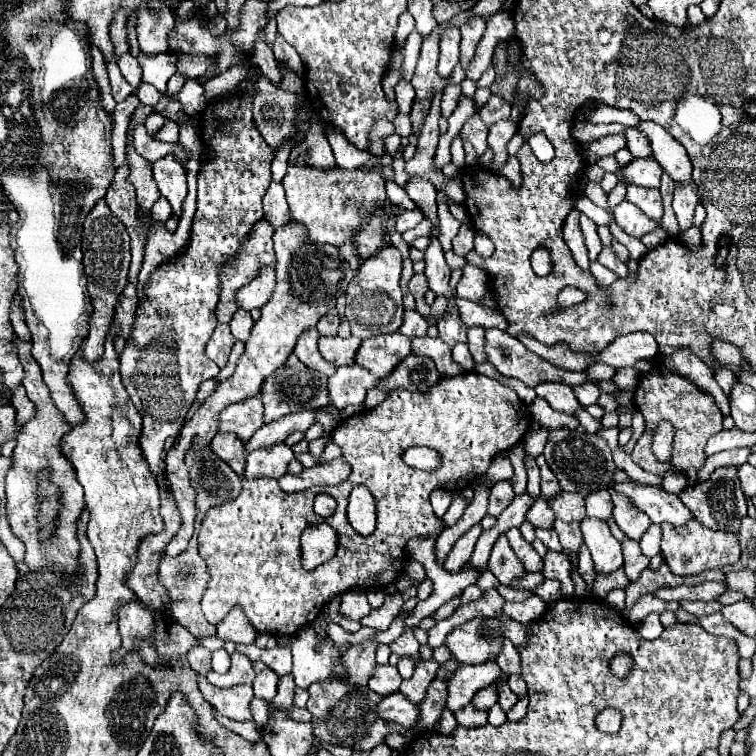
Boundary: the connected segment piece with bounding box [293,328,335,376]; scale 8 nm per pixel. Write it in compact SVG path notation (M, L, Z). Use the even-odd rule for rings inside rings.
M313 328L313 330L305 330L301 334L301 338L297 340L295 344L295 356L311 370L315 372L321 372L325 376L331 376L335 372L335 368L319 354L317 350L317 340L319 340L319 332Z

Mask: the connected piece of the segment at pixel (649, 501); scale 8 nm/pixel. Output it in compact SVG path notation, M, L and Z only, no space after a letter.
M623 482L611 484L617 492L629 496L629 500L643 510L653 524L669 522L673 526L685 526L685 522L693 520L689 508L679 500L677 494L669 494L659 486L645 486L639 482Z

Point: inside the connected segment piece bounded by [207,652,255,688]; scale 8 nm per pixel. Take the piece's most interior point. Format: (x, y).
(241, 672)

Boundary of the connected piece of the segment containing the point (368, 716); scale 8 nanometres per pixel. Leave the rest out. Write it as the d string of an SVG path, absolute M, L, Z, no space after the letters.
M339 680L333 682L315 682L309 686L307 710L313 714L313 736L319 742L329 742L335 746L353 746L359 738L369 732L369 726L377 720L377 702L381 696L369 690L367 686L351 686Z

